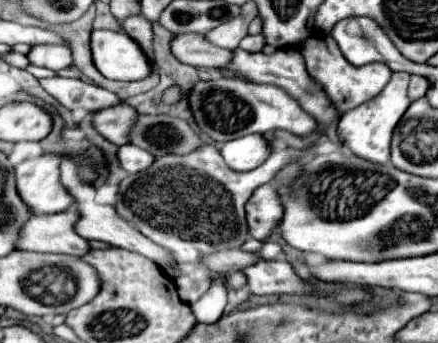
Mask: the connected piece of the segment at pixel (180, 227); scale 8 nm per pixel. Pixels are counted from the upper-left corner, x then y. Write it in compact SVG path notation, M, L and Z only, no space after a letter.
M204 144L184 156L166 154L156 158L146 172L130 174L120 182L116 212L154 244L166 248L178 264L198 262L204 254L212 254L218 248L244 244L248 238L244 204L258 186L270 182L290 162L288 154L290 150L282 148L280 160L268 160L260 168L244 174L228 170L212 144Z

